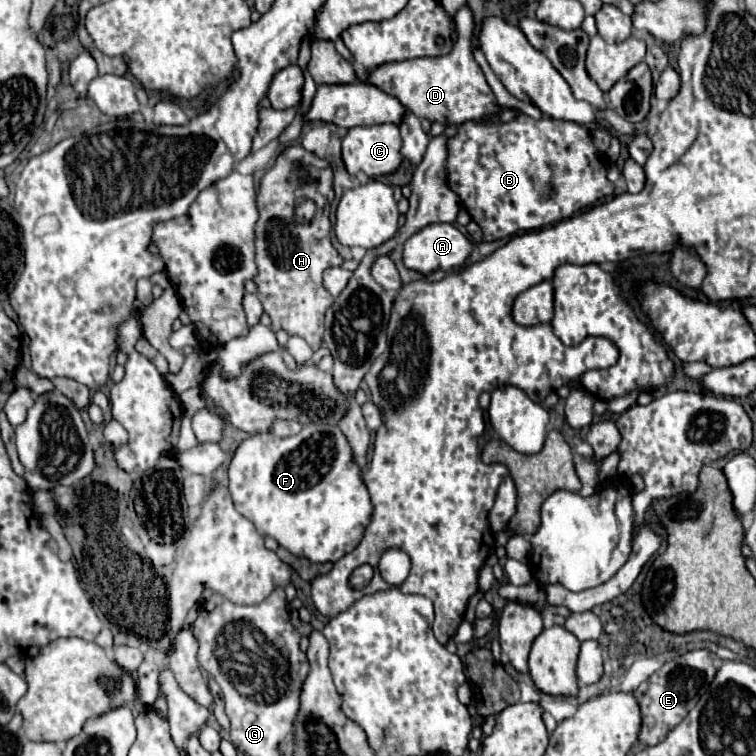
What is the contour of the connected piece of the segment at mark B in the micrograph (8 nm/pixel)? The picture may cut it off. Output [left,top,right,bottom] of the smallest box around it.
[447,113,613,241]

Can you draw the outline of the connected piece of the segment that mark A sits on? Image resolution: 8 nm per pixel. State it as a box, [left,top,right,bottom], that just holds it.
[403,223,473,275]

